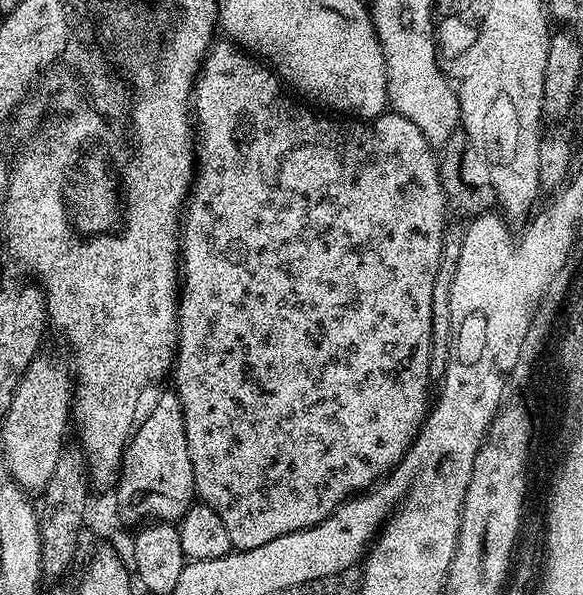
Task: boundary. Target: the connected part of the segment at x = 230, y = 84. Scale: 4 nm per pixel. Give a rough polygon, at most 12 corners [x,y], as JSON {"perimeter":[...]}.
{"perimeter":[[232,41],[193,89],[177,358],[239,551],[427,414],[447,226],[396,113]]}

